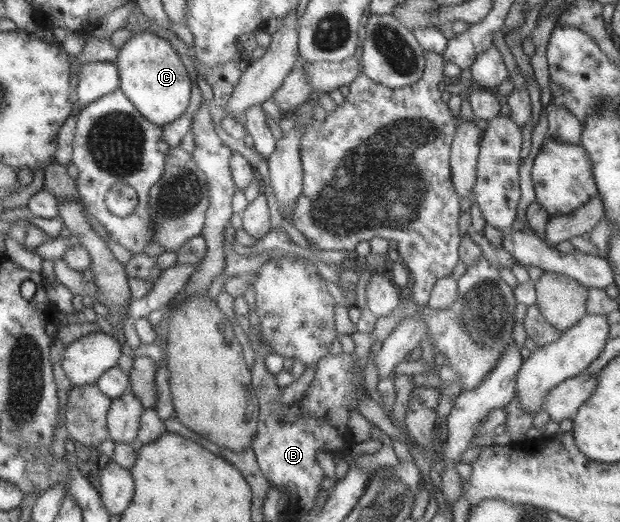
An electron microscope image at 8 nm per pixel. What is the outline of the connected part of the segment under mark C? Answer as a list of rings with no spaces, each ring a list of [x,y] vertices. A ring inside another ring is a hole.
[[[155,29],[133,34],[120,47],[114,63],[118,71],[118,89],[145,120],[163,128],[183,116],[189,106],[190,68],[178,47],[167,36]]]

